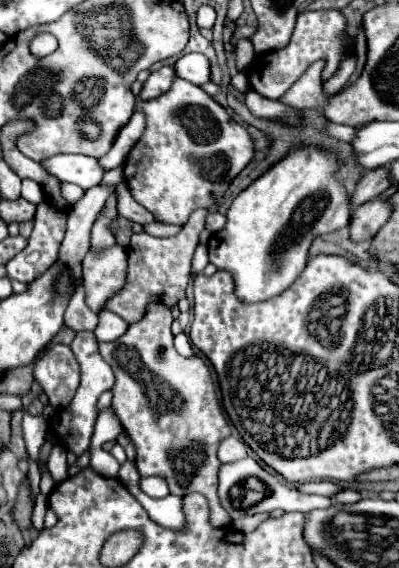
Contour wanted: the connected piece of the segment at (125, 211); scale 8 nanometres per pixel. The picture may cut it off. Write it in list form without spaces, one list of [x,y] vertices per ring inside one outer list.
[[[119,186],[117,188],[117,212],[119,216],[137,222],[137,224],[151,224],[153,222],[153,214],[147,212],[147,208],[141,208],[141,204],[137,204],[129,192],[127,186]]]

